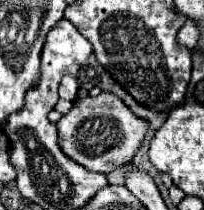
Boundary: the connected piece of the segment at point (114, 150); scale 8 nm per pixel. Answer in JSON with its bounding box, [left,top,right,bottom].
[57,92,149,174]

